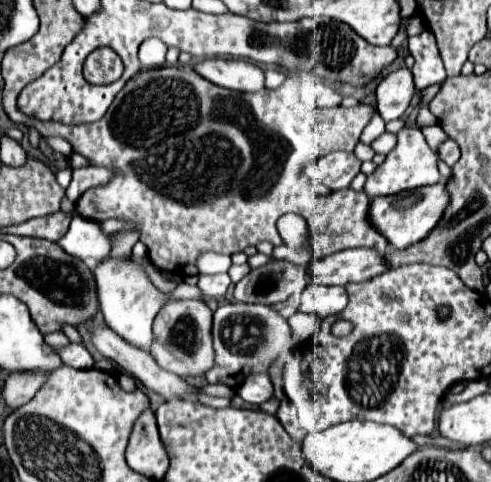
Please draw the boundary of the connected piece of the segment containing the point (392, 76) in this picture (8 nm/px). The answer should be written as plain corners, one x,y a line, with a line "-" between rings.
400,68
384,76
376,88
376,108
384,122
400,118
406,112
414,92
416,88
412,82
412,72
408,68

